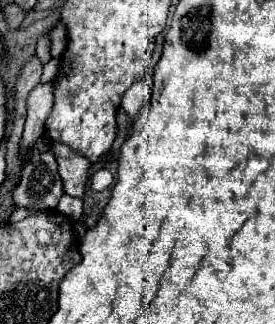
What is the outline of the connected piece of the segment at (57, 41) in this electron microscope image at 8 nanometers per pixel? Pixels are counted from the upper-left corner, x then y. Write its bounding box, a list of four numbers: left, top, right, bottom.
[50,23,68,57]

